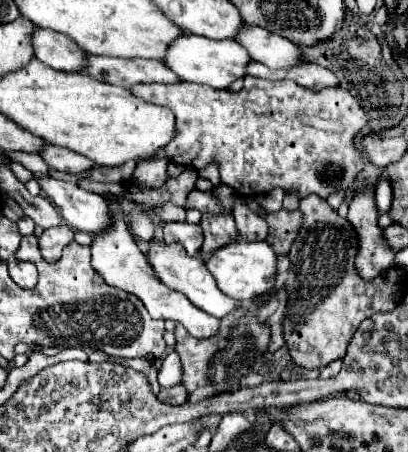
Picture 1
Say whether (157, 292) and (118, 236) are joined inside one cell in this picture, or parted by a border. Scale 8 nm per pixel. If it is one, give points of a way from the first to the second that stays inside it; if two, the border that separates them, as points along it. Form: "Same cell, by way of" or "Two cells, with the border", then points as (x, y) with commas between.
Same cell, by way of (140, 275)

